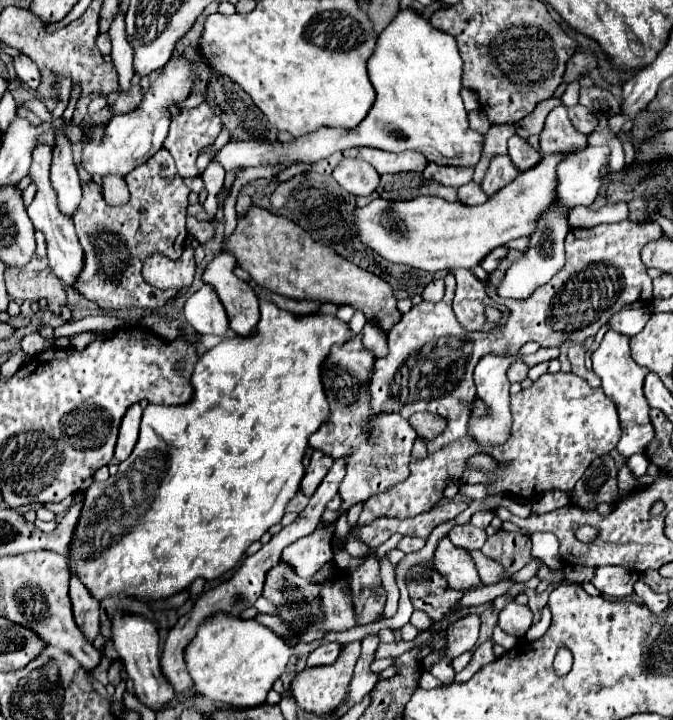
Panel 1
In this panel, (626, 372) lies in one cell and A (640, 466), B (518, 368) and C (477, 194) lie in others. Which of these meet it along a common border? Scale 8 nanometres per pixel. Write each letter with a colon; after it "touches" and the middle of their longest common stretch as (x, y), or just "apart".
A: touches (635, 453)
B: apart
C: apart

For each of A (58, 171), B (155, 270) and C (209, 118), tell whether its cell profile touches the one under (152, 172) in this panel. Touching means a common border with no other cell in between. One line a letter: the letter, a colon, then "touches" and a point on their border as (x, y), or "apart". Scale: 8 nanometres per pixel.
A: touches (79, 202)
B: touches (164, 256)
C: touches (174, 162)

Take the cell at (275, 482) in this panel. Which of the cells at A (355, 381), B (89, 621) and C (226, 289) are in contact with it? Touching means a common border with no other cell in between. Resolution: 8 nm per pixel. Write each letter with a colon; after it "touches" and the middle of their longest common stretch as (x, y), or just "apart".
A: touches (323, 387)
B: touches (85, 585)
C: touches (259, 313)

